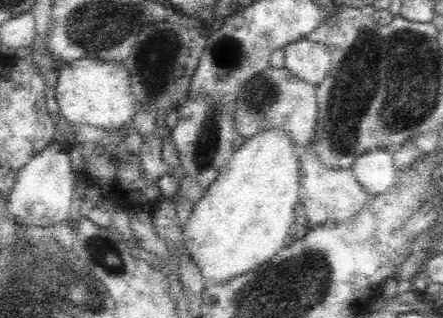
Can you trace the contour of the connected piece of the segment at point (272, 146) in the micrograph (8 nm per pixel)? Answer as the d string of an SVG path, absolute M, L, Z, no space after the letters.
M277 129L246 139L194 203L183 228L183 245L207 286L237 279L287 246L301 177L298 149L291 142Z

